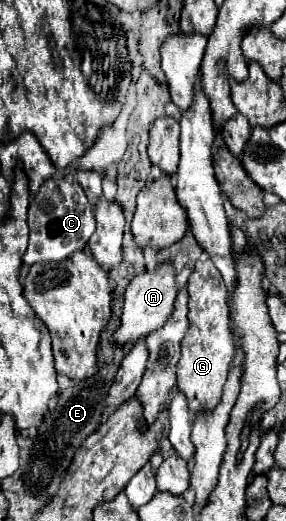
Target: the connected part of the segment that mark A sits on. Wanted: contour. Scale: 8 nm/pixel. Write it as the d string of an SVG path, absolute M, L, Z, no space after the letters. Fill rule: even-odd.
M162 263L156 267L156 271L144 271L142 275L134 277L124 293L120 327L112 335L114 343L120 349L128 349L138 339L148 337L152 331L160 329L160 325L164 325L174 311L174 299L176 299L176 271L170 263Z

